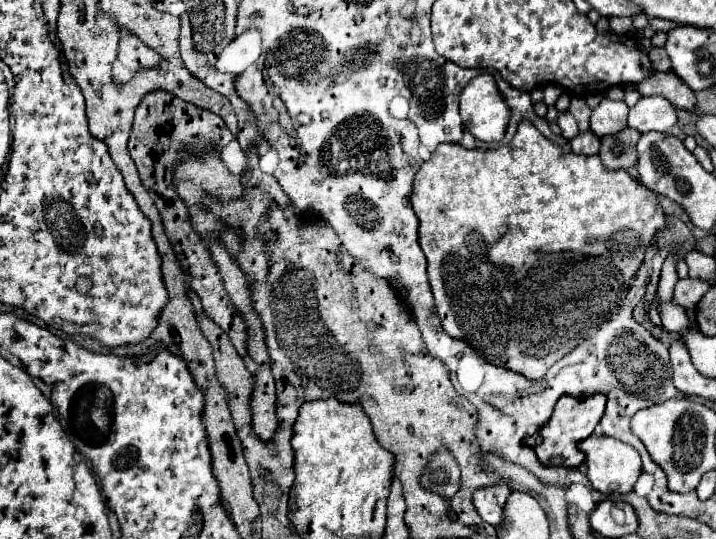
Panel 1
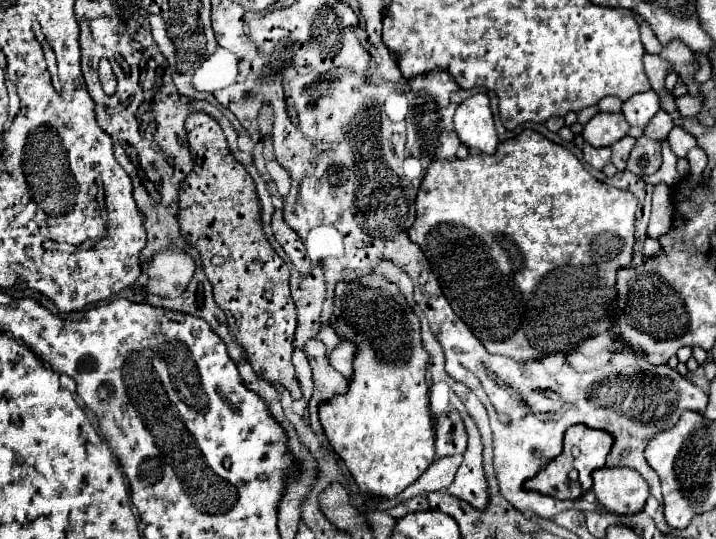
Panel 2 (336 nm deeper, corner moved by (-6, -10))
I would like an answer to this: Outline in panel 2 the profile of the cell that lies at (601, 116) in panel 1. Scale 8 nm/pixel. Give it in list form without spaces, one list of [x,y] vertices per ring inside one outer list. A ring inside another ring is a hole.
[[[598,113],[584,125],[582,137],[594,147],[610,147],[626,137],[628,129],[630,125],[622,113]]]

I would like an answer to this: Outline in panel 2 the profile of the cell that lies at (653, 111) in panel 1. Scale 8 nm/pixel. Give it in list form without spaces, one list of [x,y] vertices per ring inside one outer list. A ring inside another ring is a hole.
[[[660,109],[660,111],[650,119],[650,123],[648,123],[644,135],[648,135],[650,139],[664,141],[664,139],[668,137],[668,133],[672,131],[672,127],[674,127],[674,121],[672,121],[670,113],[666,113],[666,111]]]

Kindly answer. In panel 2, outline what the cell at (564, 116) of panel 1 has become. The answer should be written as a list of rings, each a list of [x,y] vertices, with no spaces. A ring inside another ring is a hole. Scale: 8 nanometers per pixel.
[[[584,143],[582,153],[584,153],[584,161],[586,161],[588,165],[592,165],[594,169],[602,169],[602,167],[610,161],[610,149],[602,149],[602,147],[596,149],[596,147]]]

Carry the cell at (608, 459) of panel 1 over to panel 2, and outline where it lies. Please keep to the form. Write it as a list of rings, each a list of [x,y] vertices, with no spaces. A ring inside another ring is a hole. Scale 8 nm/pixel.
[[[602,467],[592,473],[592,479],[592,491],[598,503],[606,511],[618,515],[642,511],[650,493],[644,477],[630,467]]]

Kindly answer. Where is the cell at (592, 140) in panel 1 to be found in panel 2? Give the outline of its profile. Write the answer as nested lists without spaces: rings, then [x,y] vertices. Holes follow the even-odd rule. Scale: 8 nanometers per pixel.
[[[624,137],[624,139],[620,139],[618,143],[614,143],[610,149],[612,149],[612,163],[614,163],[614,167],[618,169],[618,171],[622,171],[624,167],[626,167],[626,159],[628,159],[628,153],[630,153],[630,149],[634,147],[634,143],[636,143],[636,139],[632,139],[632,137]]]

